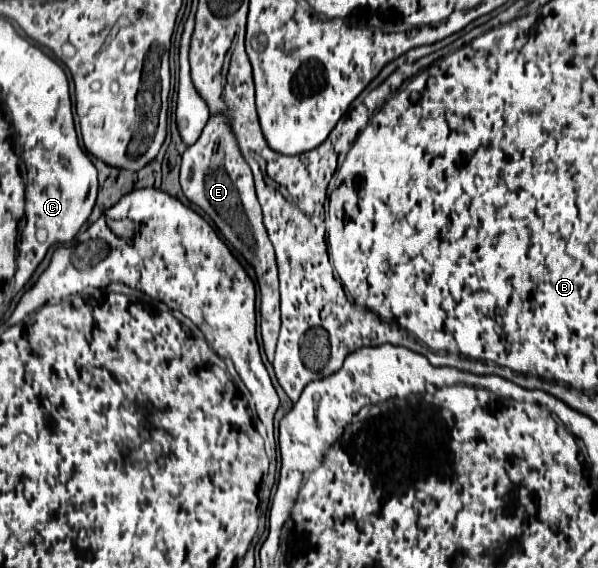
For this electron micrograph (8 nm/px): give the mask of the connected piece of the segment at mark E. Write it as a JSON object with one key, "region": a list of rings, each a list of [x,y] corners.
{"region":[[[225,116],[209,118],[199,140],[189,146],[183,154],[181,162],[181,188],[185,196],[203,208],[223,232],[225,240],[237,248],[247,262],[253,264],[257,272],[257,280],[261,286],[261,334],[263,348],[269,360],[273,360],[275,344],[279,336],[279,278],[277,278],[277,262],[271,240],[263,226],[261,206],[255,196],[253,174],[243,156],[239,154],[239,146],[235,146],[235,136],[231,134],[229,120]]]}

